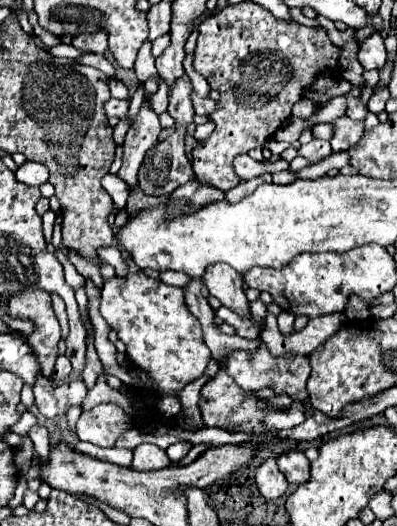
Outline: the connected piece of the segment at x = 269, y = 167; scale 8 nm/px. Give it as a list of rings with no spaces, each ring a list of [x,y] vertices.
[[[241,154],[235,158],[233,166],[235,166],[235,172],[241,180],[251,180],[251,178],[257,178],[263,174],[275,174],[275,172],[287,170],[289,164],[283,158],[279,158],[275,162],[255,162],[247,154]]]

